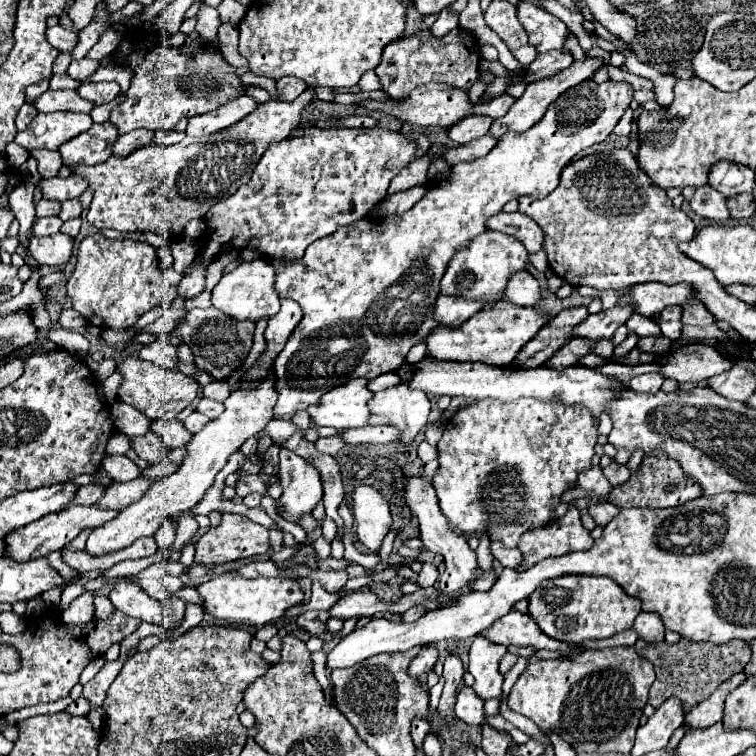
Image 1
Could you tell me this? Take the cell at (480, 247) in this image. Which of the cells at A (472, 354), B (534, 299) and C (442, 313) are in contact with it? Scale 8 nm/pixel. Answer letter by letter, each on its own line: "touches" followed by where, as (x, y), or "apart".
A: touches (494, 305)
B: touches (510, 279)
C: touches (463, 297)

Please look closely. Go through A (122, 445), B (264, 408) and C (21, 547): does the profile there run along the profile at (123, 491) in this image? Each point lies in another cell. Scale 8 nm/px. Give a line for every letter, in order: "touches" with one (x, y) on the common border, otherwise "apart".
A: apart
B: touches (139, 498)
C: touches (107, 508)

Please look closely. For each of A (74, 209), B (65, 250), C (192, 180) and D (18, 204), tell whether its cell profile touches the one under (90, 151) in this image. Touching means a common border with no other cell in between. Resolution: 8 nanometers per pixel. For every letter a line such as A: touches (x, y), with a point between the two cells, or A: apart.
A: apart
B: apart
C: touches (93, 164)
D: apart

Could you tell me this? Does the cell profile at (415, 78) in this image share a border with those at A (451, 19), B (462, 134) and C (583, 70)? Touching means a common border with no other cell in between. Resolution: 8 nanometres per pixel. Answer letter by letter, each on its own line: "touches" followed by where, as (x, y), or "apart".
A: touches (442, 35)
B: apart
C: apart

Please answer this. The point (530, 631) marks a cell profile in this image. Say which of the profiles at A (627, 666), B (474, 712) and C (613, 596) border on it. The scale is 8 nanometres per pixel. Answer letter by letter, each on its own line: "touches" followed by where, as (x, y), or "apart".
A: touches (573, 655)
B: apart
C: touches (546, 633)

